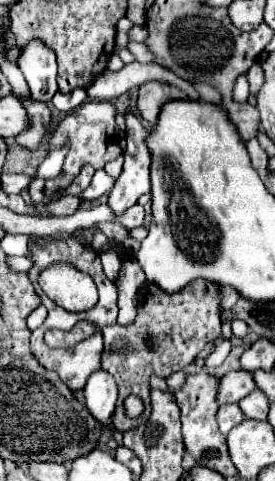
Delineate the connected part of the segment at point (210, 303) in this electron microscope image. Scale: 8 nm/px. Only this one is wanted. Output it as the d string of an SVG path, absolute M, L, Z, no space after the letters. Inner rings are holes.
M194 280L186 288L176 294L166 294L156 284L144 284L139 294L138 316L136 322L130 326L114 324L104 328L104 354L101 365L103 369L113 375L118 384L118 404L116 414L112 416L112 430L126 432L144 424L148 414L152 412L150 406L150 376L170 376L172 372L184 370L188 364L196 360L196 356L206 348L206 344L216 342L220 338L220 300L222 292L220 286L208 280ZM154 334L156 350L148 352L146 336ZM128 394L136 394L144 402L144 411L138 420L126 418L124 414L124 398Z

